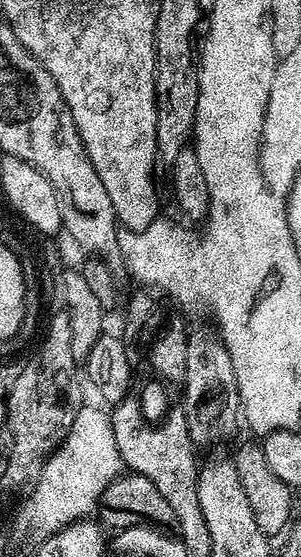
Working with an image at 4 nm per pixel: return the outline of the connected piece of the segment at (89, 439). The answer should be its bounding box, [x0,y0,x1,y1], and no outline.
[25,405,122,538]

